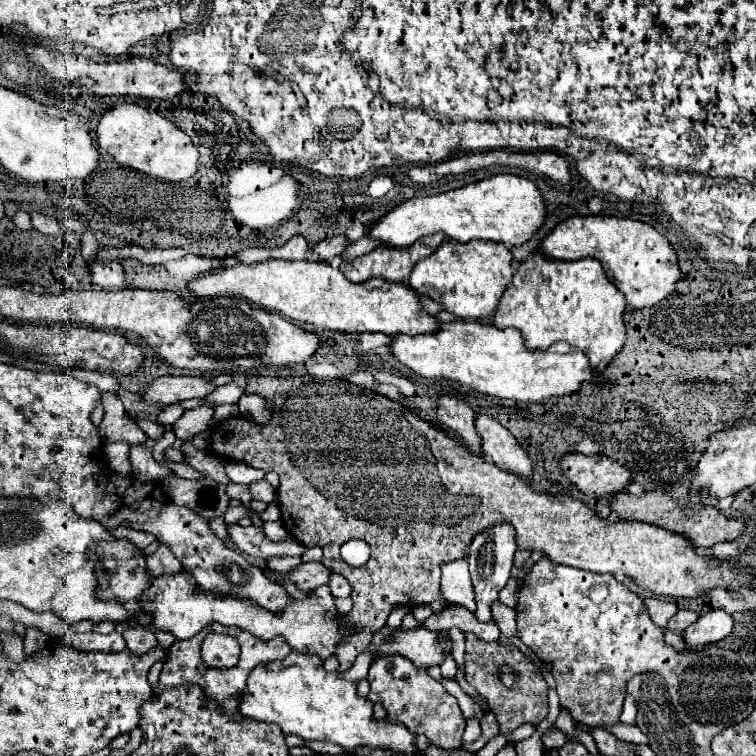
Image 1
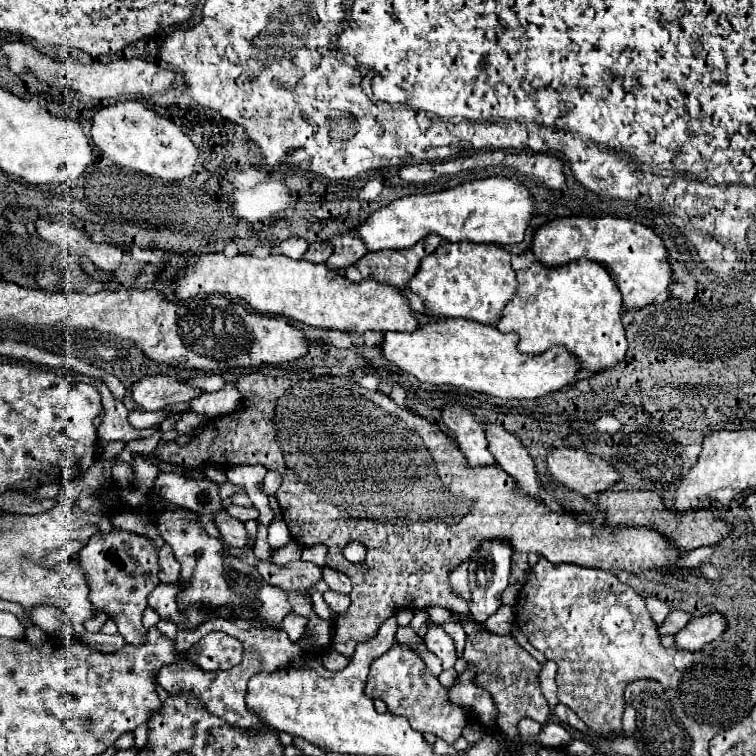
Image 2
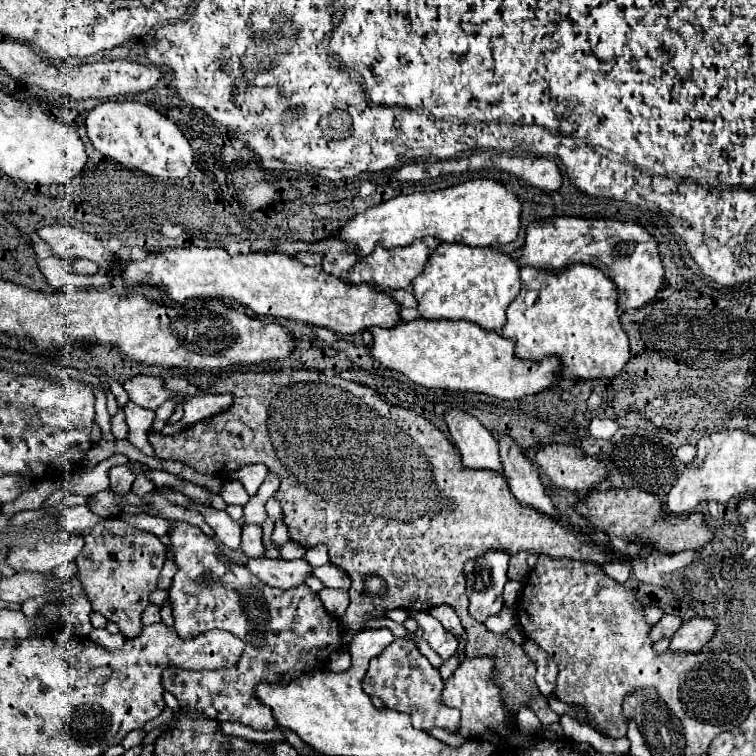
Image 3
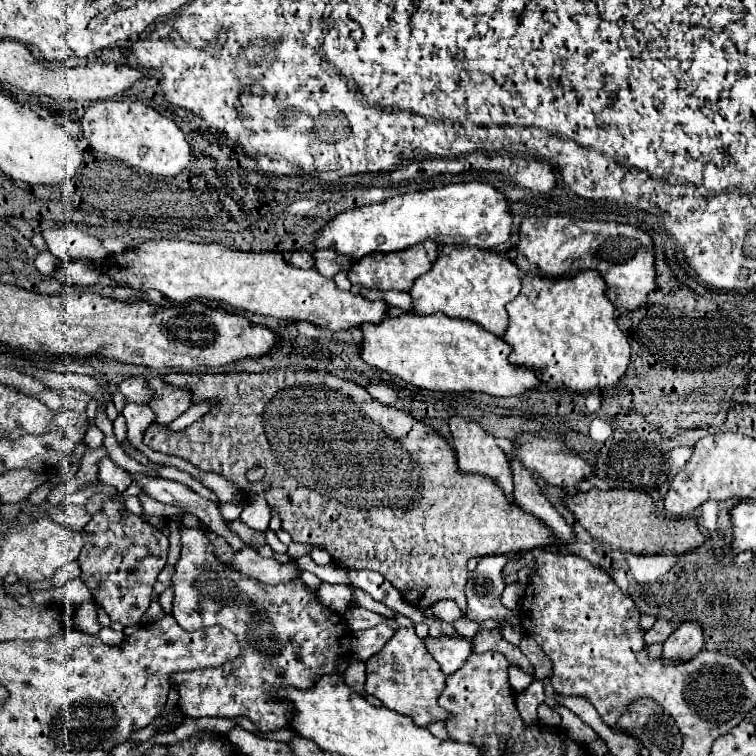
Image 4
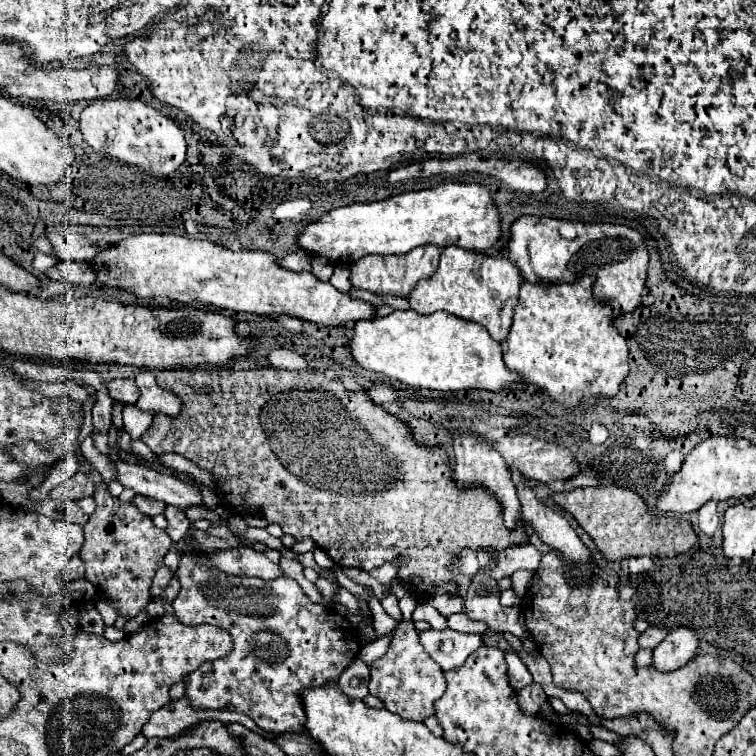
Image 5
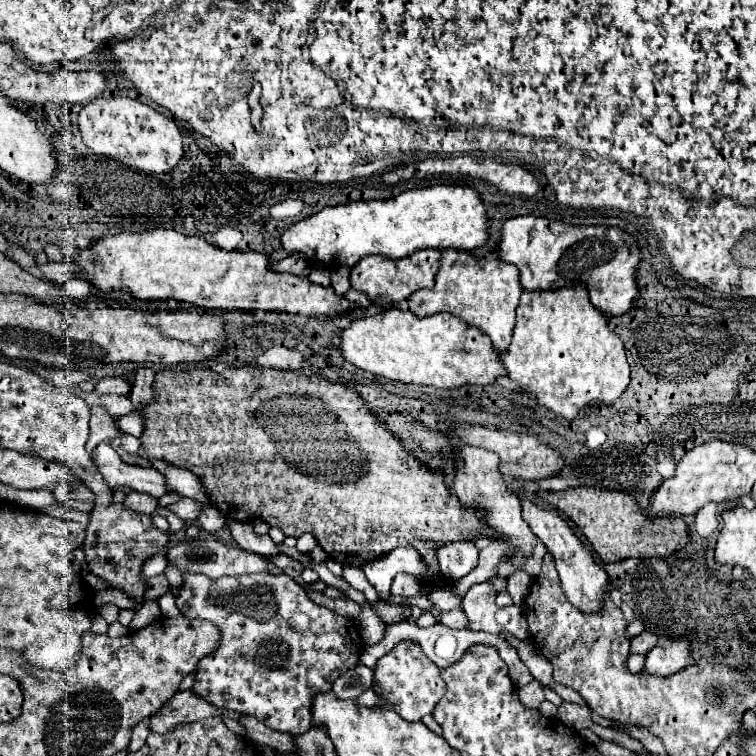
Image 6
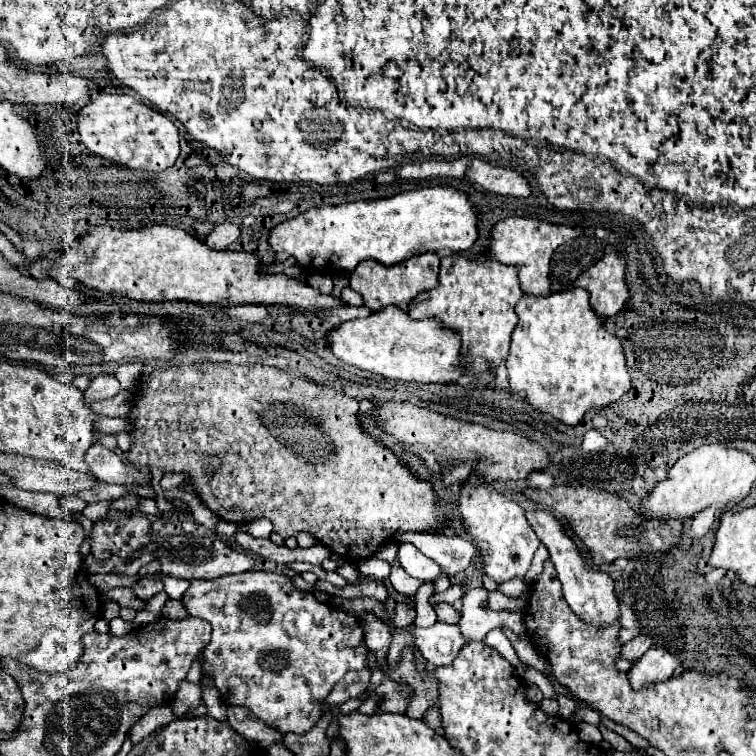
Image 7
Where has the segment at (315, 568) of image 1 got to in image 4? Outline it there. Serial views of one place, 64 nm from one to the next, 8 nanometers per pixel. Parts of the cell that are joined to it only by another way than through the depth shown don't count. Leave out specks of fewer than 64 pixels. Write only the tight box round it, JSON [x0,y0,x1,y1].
[230,546,296,584]

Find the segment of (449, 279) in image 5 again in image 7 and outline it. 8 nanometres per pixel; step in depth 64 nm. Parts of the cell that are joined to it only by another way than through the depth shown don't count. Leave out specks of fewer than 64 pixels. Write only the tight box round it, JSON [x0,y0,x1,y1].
[408,256,524,376]

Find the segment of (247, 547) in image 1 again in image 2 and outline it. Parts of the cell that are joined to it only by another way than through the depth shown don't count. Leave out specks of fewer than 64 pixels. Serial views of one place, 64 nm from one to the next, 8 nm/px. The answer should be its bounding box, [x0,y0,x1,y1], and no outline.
[214,510,248,548]

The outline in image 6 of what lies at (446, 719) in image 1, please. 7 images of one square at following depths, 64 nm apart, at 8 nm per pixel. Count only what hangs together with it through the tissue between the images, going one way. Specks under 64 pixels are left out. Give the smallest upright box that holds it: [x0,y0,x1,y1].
[374,642,444,720]

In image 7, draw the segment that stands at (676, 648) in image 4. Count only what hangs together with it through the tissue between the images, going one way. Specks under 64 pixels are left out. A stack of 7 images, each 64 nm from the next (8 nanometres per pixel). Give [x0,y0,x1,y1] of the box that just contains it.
[628,648,680,690]

